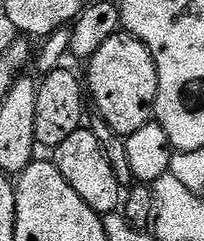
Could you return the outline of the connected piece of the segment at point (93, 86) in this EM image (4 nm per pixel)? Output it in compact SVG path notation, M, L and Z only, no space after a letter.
M120 31L115 33L105 42L93 55L90 61L86 62L87 77L85 73L85 89L89 94L89 101L95 104L98 120L109 123L109 127L117 136L126 139L133 135L133 131L138 131L145 127L145 123L153 120L155 115L155 100L157 99L157 67L149 47L141 43L132 33Z

